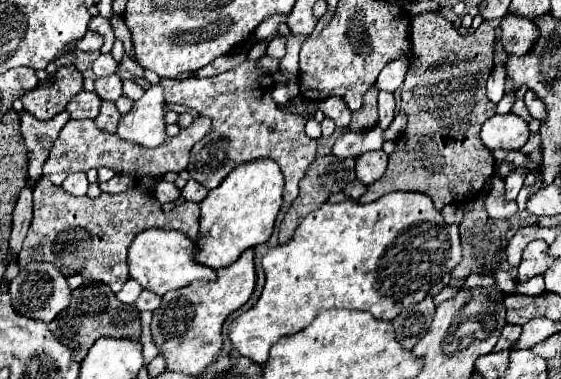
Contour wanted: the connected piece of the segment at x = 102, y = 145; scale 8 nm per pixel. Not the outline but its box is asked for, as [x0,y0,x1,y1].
[42,117,212,185]

